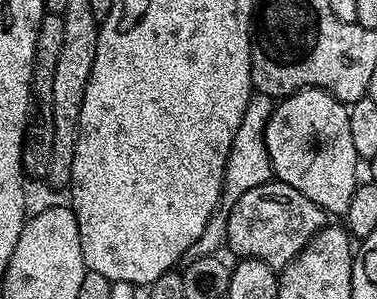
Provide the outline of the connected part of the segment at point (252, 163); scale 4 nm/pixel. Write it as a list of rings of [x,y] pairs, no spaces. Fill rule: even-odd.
[[[255,92],[251,96],[248,107],[244,111],[244,119],[240,119],[240,127],[234,136],[234,142],[230,148],[230,154],[226,160],[226,174],[222,184],[222,194],[218,200],[218,210],[208,219],[208,227],[204,227],[204,235],[200,235],[195,243],[185,251],[181,259],[183,266],[194,262],[197,258],[208,257],[219,252],[226,244],[226,228],[228,227],[228,215],[232,207],[236,207],[236,199],[244,195],[244,191],[252,191],[252,187],[260,187],[265,181],[274,177],[274,168],[270,162],[266,147],[266,124],[270,113],[274,110],[275,102],[268,95]]]

